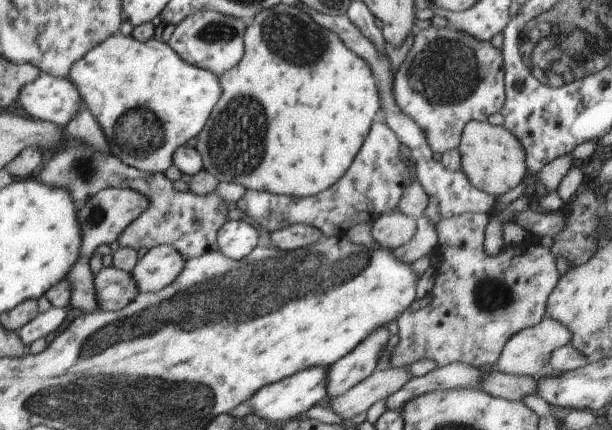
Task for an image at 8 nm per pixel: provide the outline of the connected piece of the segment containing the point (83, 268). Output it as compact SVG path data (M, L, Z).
M80 257L69 270L67 281L71 286L70 304L81 312L100 310L95 297L93 274L89 267L89 259Z

